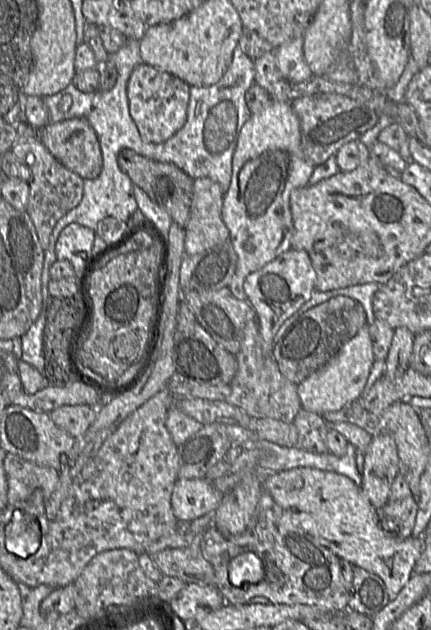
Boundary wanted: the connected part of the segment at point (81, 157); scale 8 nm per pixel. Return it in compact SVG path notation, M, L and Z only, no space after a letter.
M77 117L60 122L49 122L37 130L39 140L67 169L82 179L95 179L102 170L102 154L96 133L86 118Z

